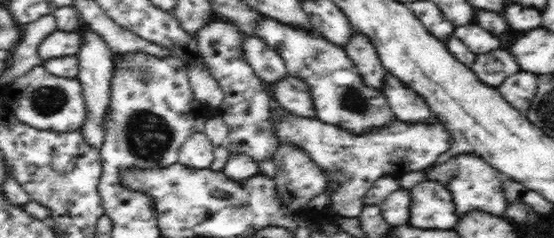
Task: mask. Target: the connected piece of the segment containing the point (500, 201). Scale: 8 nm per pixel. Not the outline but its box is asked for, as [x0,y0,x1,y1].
[422,154,512,219]

